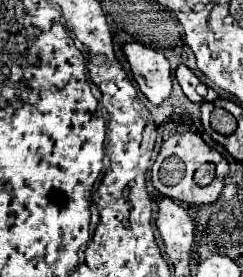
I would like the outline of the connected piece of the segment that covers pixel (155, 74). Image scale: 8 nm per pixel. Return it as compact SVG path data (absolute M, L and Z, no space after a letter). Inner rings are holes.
M140 43L124 45L124 53L140 91L154 105L162 105L172 95L170 63L166 61L166 57L160 51L154 51Z

